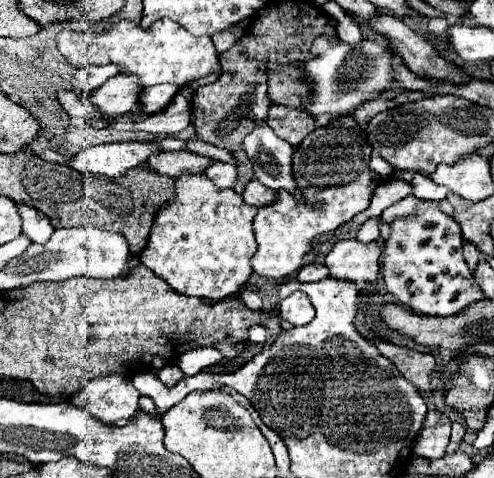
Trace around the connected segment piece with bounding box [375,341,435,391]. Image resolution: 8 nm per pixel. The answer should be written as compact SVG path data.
M375 341L379 353L383 353L387 359L395 363L399 373L411 381L417 389L427 391L429 389L429 377L431 371L435 369L435 357L433 355L423 355L407 347L397 347L385 341Z

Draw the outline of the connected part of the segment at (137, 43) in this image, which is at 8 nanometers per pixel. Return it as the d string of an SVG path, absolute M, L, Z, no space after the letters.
M161 19L151 25L151 29L141 29L131 21L119 21L103 35L89 35L77 31L61 31L57 35L57 45L61 55L73 63L73 67L81 65L107 65L117 63L129 75L137 75L141 87L157 85L157 83L179 83L185 85L193 79L203 79L213 71L219 71L217 51L213 47L211 37L195 37L185 31L179 23L171 19Z

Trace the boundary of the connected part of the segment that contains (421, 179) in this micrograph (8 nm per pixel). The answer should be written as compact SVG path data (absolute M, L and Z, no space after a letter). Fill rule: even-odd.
M415 173L415 179L411 181L413 185L413 195L419 199L433 199L433 201L443 201L449 195L447 187L441 187L437 183L433 183L427 175L423 173Z

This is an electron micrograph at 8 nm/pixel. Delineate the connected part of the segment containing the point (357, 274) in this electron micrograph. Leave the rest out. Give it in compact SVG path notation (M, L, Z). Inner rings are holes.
M357 239L337 241L325 258L325 266L335 279L351 279L361 291L377 281L381 249L377 243L359 243Z

